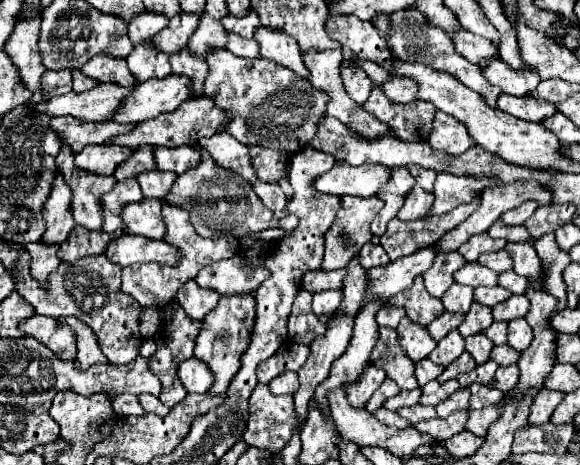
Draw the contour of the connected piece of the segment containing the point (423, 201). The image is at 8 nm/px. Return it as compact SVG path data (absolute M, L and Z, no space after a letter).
M414 186L412 192L408 192L408 200L404 204L404 210L398 212L400 220L422 220L430 216L434 204L434 194L424 192L420 186Z

